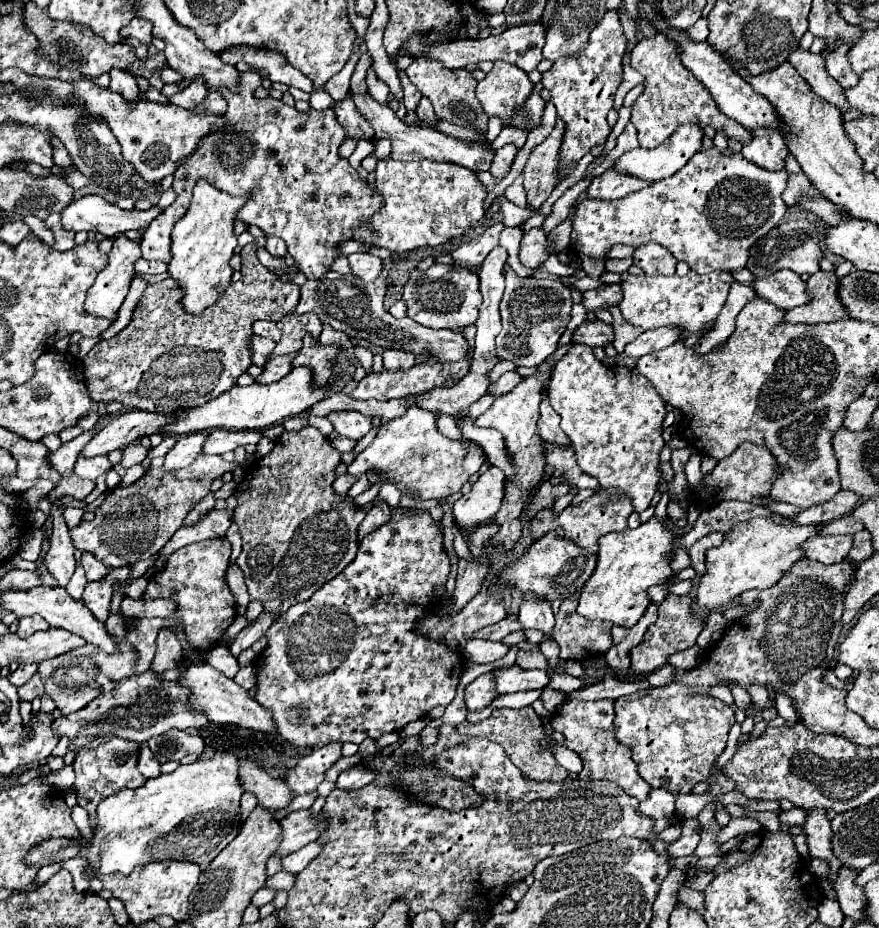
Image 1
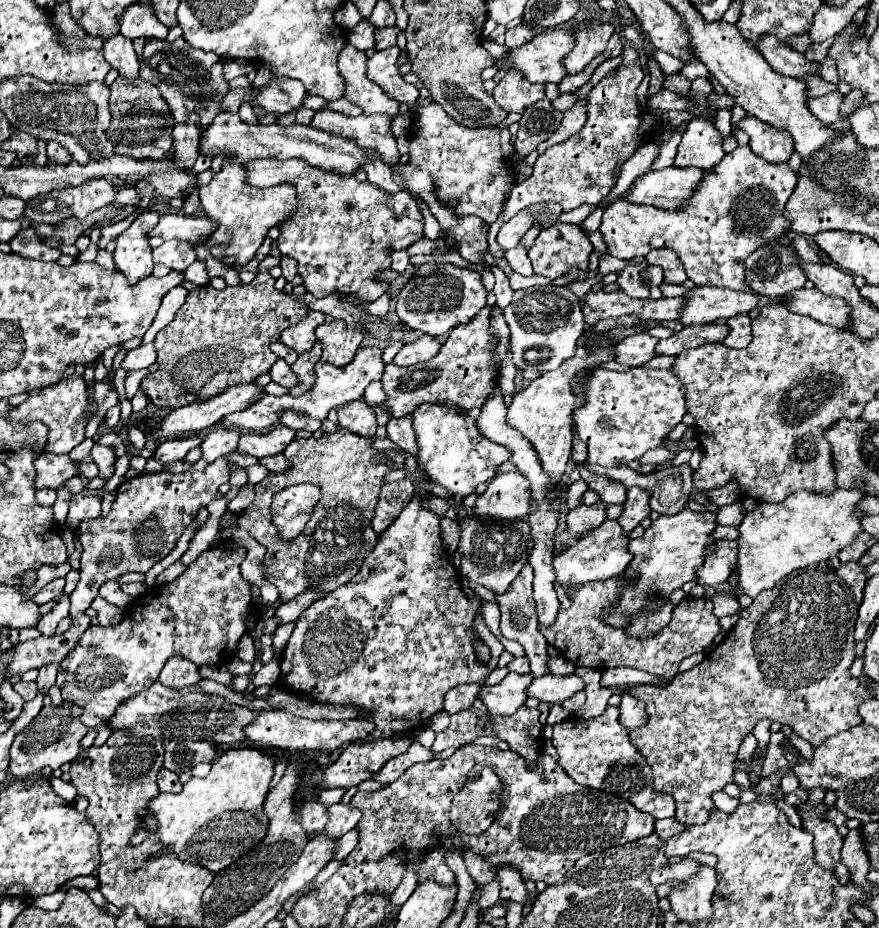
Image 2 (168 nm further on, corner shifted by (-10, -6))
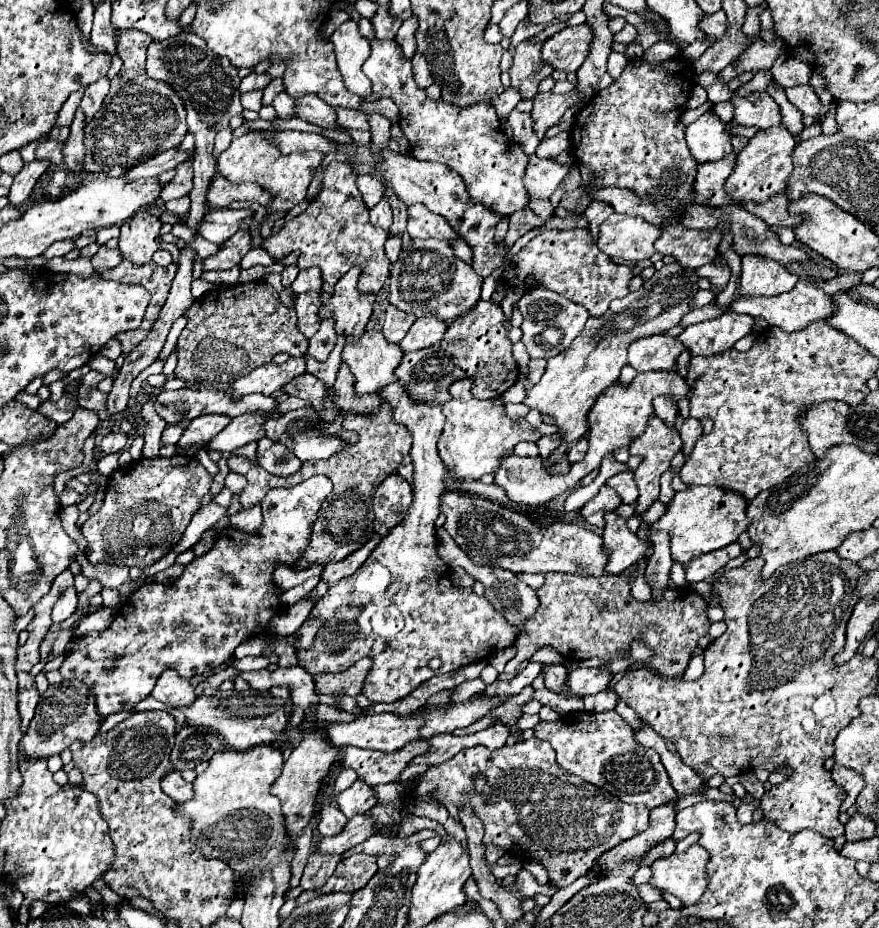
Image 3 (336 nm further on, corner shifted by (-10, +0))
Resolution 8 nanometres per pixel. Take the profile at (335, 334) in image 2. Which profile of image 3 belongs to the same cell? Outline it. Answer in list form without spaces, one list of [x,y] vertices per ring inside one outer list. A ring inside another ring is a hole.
[[[360,266],[350,268],[336,284],[330,302],[320,308],[322,318],[336,320],[338,334],[350,334],[358,338],[366,330],[366,322],[372,314],[374,294],[362,292],[358,288],[358,278],[362,274]]]

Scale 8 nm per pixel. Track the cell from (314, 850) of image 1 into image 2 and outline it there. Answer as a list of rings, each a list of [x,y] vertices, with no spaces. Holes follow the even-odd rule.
[[[354,828],[354,830],[344,834],[336,842],[336,846],[334,846],[334,860],[344,860],[352,852],[352,848],[356,848],[356,844],[358,844],[358,830]]]

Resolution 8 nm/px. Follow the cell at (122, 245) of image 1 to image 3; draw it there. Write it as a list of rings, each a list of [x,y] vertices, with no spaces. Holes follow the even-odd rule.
[[[140,210],[120,228],[120,252],[130,262],[150,262],[152,254],[160,244],[160,226],[162,222]]]

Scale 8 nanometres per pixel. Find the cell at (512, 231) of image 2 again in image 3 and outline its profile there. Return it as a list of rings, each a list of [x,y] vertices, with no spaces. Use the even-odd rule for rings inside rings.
[[[536,154],[530,156],[530,164],[526,168],[526,188],[530,198],[544,198],[548,200],[558,184],[568,176],[570,168],[556,162],[556,160],[542,160]]]

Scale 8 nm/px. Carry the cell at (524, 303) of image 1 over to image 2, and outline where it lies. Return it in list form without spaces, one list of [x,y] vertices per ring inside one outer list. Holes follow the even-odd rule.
[[[530,286],[516,290],[512,302],[504,310],[504,318],[512,332],[510,350],[516,368],[542,374],[556,370],[564,360],[574,356],[576,340],[586,328],[580,300],[568,288],[558,286]]]

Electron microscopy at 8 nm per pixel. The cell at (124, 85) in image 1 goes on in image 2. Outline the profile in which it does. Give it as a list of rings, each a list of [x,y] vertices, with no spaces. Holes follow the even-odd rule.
[[[118,34],[110,40],[104,40],[102,54],[108,60],[108,64],[118,70],[118,76],[126,78],[128,82],[134,82],[138,78],[138,56],[132,48],[130,38]]]

